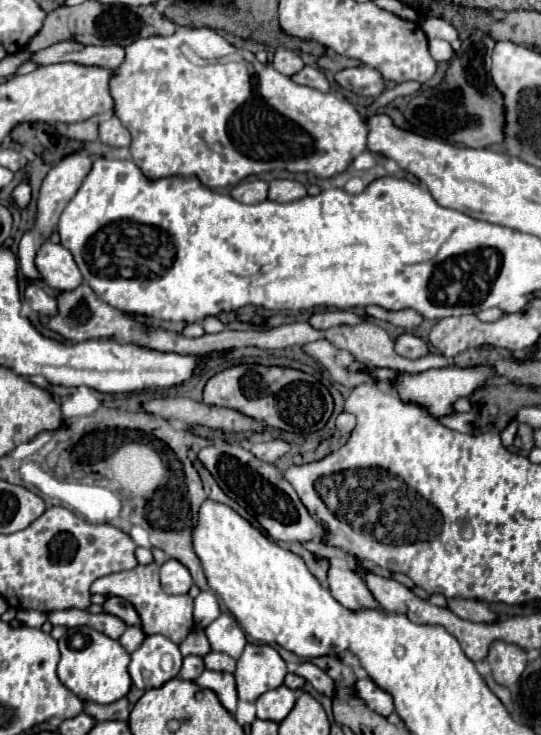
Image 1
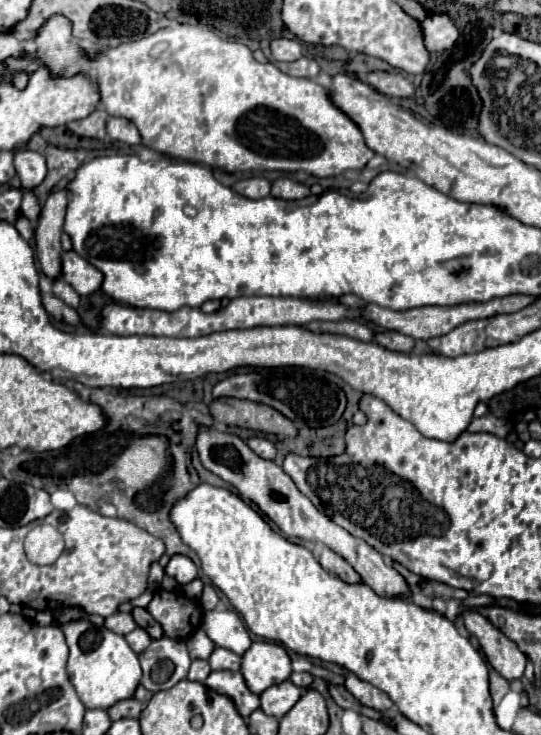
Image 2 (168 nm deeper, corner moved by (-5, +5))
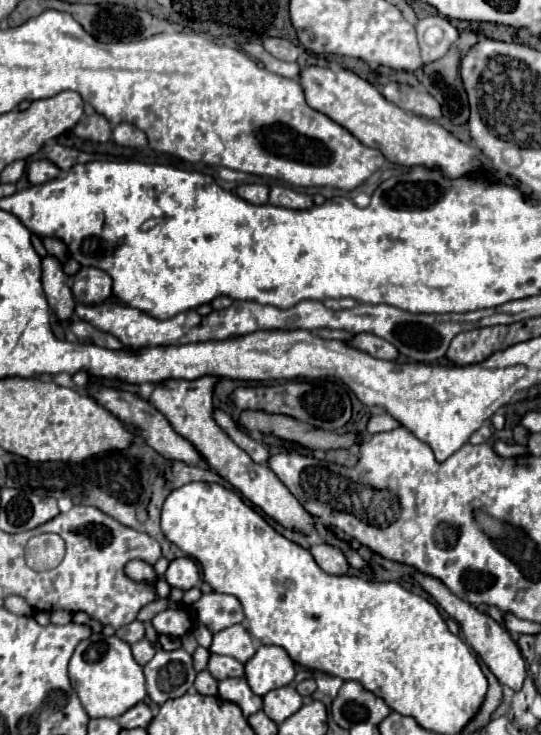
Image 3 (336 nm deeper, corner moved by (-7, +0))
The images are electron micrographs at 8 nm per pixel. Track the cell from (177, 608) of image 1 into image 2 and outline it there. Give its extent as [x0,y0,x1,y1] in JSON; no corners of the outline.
[148,590,202,640]

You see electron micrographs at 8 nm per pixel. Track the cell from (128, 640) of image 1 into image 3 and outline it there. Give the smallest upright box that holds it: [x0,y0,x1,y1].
[132,639,156,665]

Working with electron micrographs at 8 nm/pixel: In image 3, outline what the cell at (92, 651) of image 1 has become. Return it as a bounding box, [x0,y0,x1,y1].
[68,633,146,719]

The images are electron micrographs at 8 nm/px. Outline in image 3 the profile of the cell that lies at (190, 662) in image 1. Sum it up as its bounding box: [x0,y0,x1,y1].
[194,671,218,695]

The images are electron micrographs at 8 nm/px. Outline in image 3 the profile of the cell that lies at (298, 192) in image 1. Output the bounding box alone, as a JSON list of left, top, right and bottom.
[268,185,314,209]

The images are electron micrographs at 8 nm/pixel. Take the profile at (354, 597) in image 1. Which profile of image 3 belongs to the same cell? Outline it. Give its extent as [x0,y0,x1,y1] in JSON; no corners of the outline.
[310,541,348,575]

